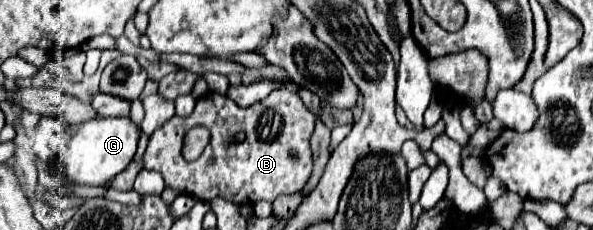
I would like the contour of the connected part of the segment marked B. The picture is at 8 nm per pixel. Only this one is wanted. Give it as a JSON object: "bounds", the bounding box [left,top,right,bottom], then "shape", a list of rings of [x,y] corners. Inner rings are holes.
{"bounds":[144,90,316,204],"shape":[[[274,90],[264,100],[260,100],[254,106],[248,106],[248,108],[236,106],[228,96],[208,92],[196,100],[196,108],[188,118],[174,116],[168,122],[164,122],[150,136],[150,142],[148,142],[148,148],[144,154],[144,162],[146,162],[148,170],[156,170],[164,176],[166,186],[176,188],[176,190],[190,194],[204,202],[210,202],[218,196],[224,200],[230,200],[234,204],[254,204],[258,200],[274,202],[280,194],[296,194],[306,186],[306,182],[312,174],[310,136],[314,132],[314,126],[316,126],[316,116],[304,106],[300,96],[296,96],[290,90]],[[194,126],[206,126],[212,136],[210,136],[210,144],[202,152],[202,156],[194,162],[186,162],[182,158],[180,150],[182,150],[184,134]],[[238,132],[242,132],[246,136],[246,140],[240,144],[232,144],[232,136]]]}

